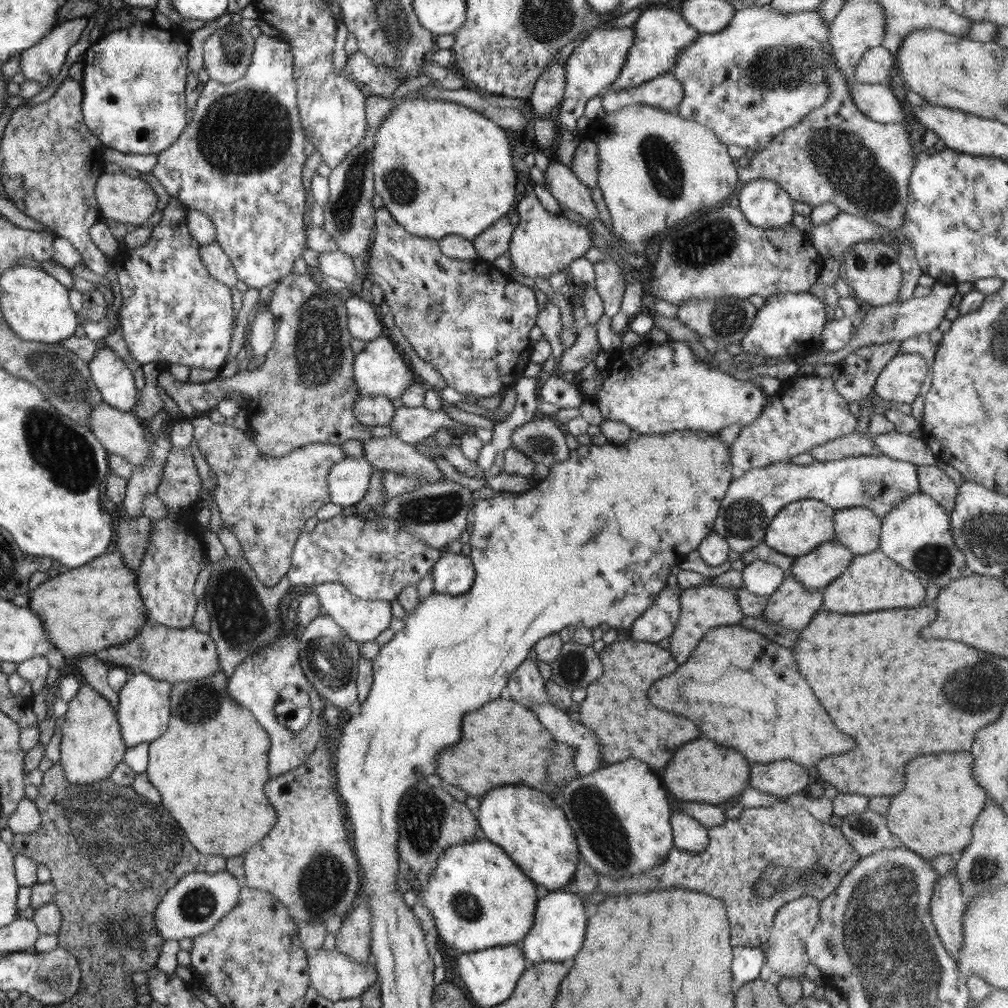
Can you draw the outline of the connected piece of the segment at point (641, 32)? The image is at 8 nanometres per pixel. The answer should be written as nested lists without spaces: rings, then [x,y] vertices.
[[[664,8],[648,9],[636,17],[633,23],[634,42],[628,49],[628,54],[623,64],[618,78],[606,88],[617,91],[638,86],[643,82],[648,82],[656,76],[671,72],[671,68],[676,64],[680,52],[684,47],[690,46],[693,40],[698,38],[698,32],[691,24],[688,24],[684,17],[676,11]]]

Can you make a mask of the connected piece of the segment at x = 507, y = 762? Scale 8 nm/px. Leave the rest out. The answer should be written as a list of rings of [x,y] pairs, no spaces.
[[[501,697],[468,712],[462,720],[462,740],[438,754],[435,774],[442,776],[444,785],[458,786],[470,796],[480,796],[500,784],[524,784],[543,793],[562,790],[566,784],[546,784],[546,768],[554,746],[552,734],[536,720],[530,708],[520,702]]]

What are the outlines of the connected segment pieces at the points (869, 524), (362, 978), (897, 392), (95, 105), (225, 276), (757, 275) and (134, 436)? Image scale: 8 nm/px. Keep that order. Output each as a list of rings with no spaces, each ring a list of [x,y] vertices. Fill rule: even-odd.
[[[866,507],[836,508],[834,532],[834,539],[847,546],[852,554],[865,555],[879,548],[881,518]]]
[[[321,947],[318,950],[310,951],[307,961],[310,986],[314,987],[320,996],[331,1000],[333,1003],[339,1000],[359,998],[378,980],[372,961],[366,965],[355,963],[354,960],[337,950],[336,947],[332,950],[324,950]]]
[[[898,352],[877,376],[873,392],[883,400],[912,404],[920,395],[928,366],[916,353]]]
[[[154,23],[132,25],[129,28],[122,28],[113,30],[112,32],[104,33],[99,40],[95,43],[91,43],[90,47],[86,49],[86,52],[80,58],[80,67],[82,68],[83,75],[80,78],[84,96],[82,99],[82,114],[85,125],[88,130],[99,139],[104,147],[113,148],[118,152],[124,154],[155,154],[166,150],[169,146],[172,146],[178,140],[180,133],[184,130],[184,127],[188,124],[186,121],[186,81],[188,75],[188,59],[187,52],[190,45],[187,40],[184,40],[176,30],[161,29]]]
[[[216,241],[210,244],[200,245],[199,256],[206,271],[216,280],[219,280],[230,289],[235,286],[239,278],[237,277],[234,266]]]
[[[727,203],[701,211],[696,217],[667,231],[660,239],[659,245],[650,288],[652,296],[658,296],[674,306],[680,306],[692,299],[708,300],[719,296],[748,299],[752,294],[756,294],[767,299],[780,293],[808,293],[818,280],[824,260],[819,256],[809,236],[800,232],[792,223],[776,229],[757,228],[748,223],[740,208],[734,208]]]
[[[97,404],[89,416],[89,429],[106,452],[123,456],[133,467],[142,468],[150,462],[148,433],[132,412]]]

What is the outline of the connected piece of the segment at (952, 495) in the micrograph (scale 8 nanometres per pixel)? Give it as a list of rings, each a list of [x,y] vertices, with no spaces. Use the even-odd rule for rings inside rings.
[[[916,466],[916,473],[919,476],[920,490],[951,513],[958,490],[954,481],[937,466]]]

